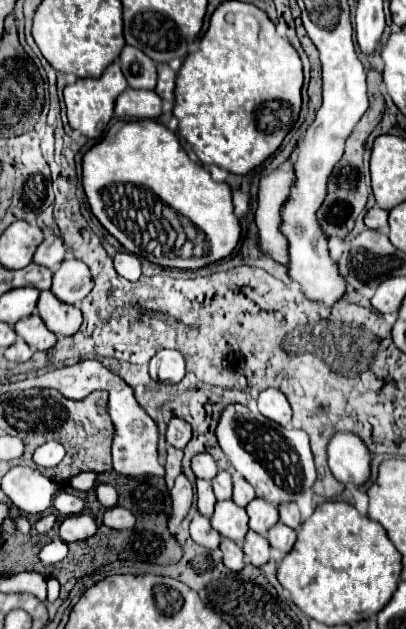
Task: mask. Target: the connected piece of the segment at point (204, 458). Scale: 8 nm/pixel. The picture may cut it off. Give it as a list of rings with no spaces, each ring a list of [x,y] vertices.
[[[198,453],[198,455],[192,457],[192,471],[194,471],[196,477],[210,481],[210,479],[216,475],[218,467],[216,467],[216,461],[212,459],[212,455],[208,455],[208,453]]]

